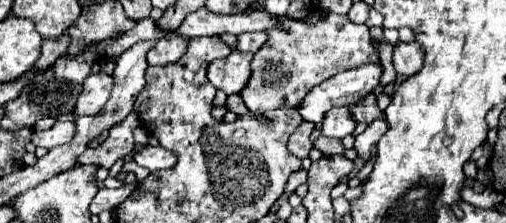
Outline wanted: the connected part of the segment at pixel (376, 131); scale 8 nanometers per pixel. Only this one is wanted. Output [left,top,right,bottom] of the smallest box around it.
[354,118,388,160]

